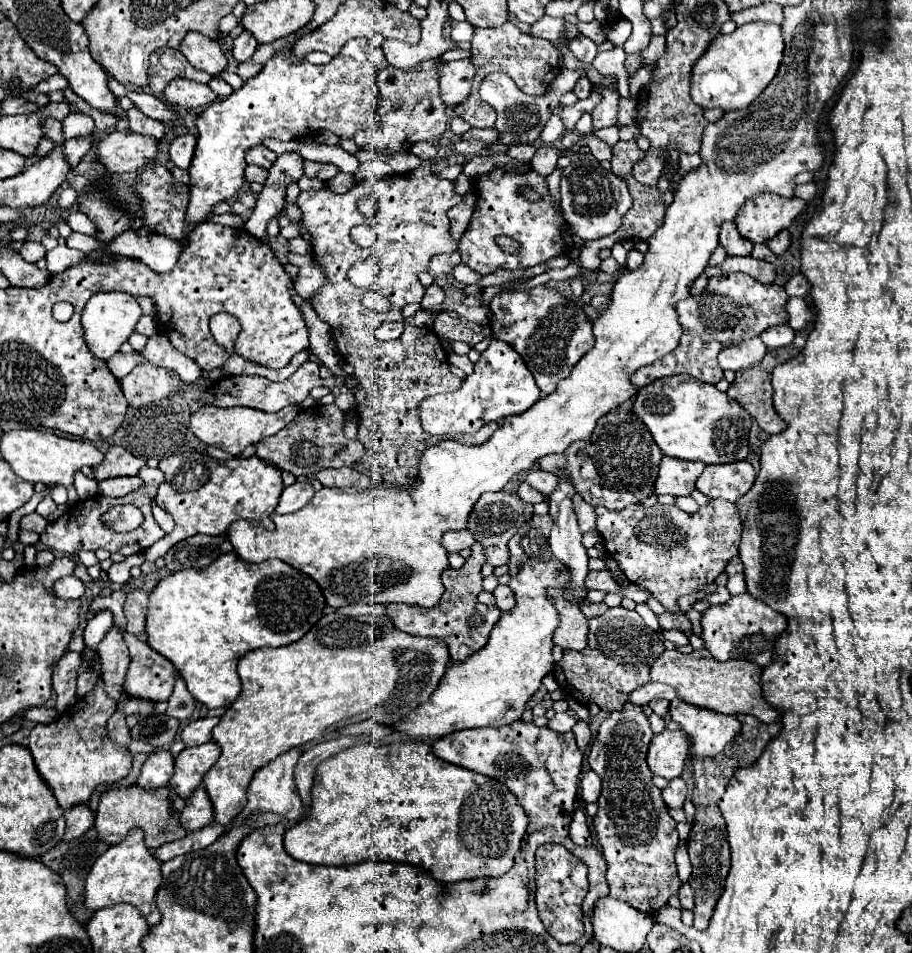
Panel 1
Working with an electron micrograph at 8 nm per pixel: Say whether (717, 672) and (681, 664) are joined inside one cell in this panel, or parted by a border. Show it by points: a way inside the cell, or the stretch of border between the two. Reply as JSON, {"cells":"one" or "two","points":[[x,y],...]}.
{"cells":"one","points":[[711,664]]}

